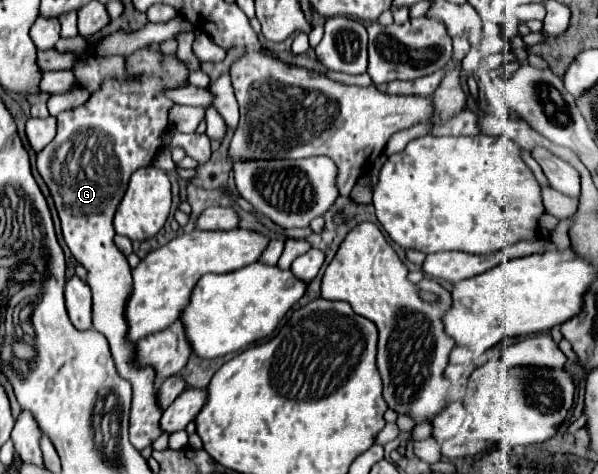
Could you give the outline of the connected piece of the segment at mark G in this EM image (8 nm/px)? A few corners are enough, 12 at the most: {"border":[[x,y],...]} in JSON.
{"border":[[176,54],[126,58],[36,154],[92,322],[132,384],[130,442],[160,434],[156,372],[126,340],[132,272],[114,212],[188,84]]}

